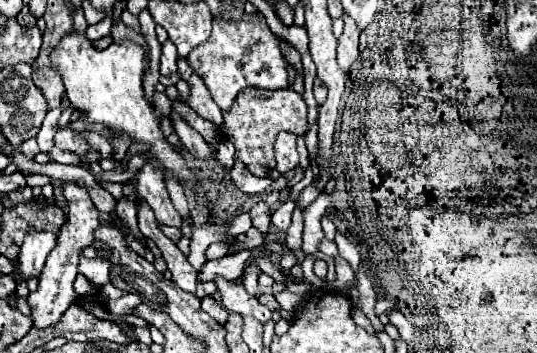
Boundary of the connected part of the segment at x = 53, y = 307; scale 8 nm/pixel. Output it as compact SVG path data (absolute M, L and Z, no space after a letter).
M65 181L63 195L65 195L65 201L69 207L67 221L61 227L55 251L51 251L47 257L47 263L45 263L43 273L39 277L37 291L27 297L31 311L33 311L33 325L37 329L45 329L45 327L51 327L53 323L57 323L59 317L67 311L67 307L75 301L77 295L73 291L73 281L75 281L77 265L79 265L79 249L91 245L91 235L93 235L95 227L99 227L99 211L83 187L79 187L73 181Z

